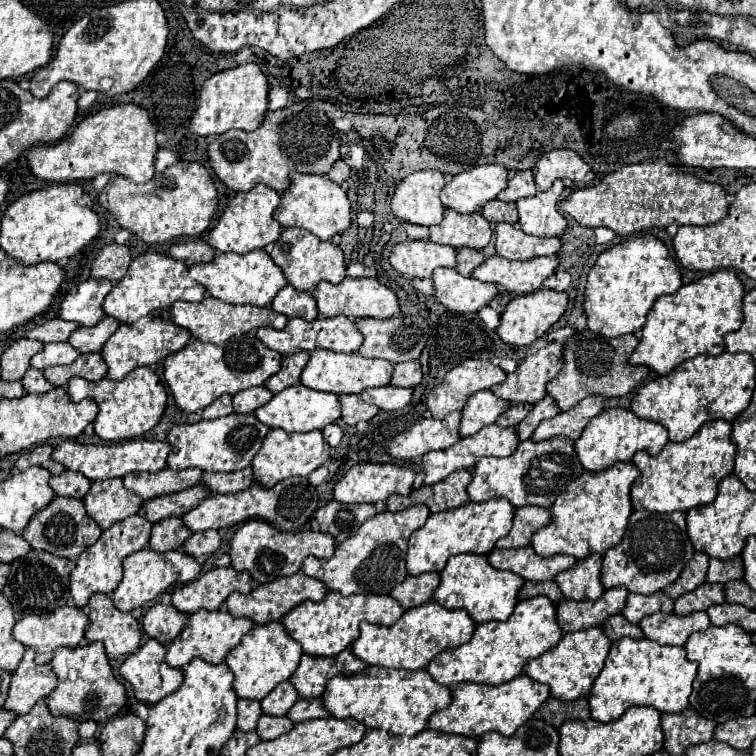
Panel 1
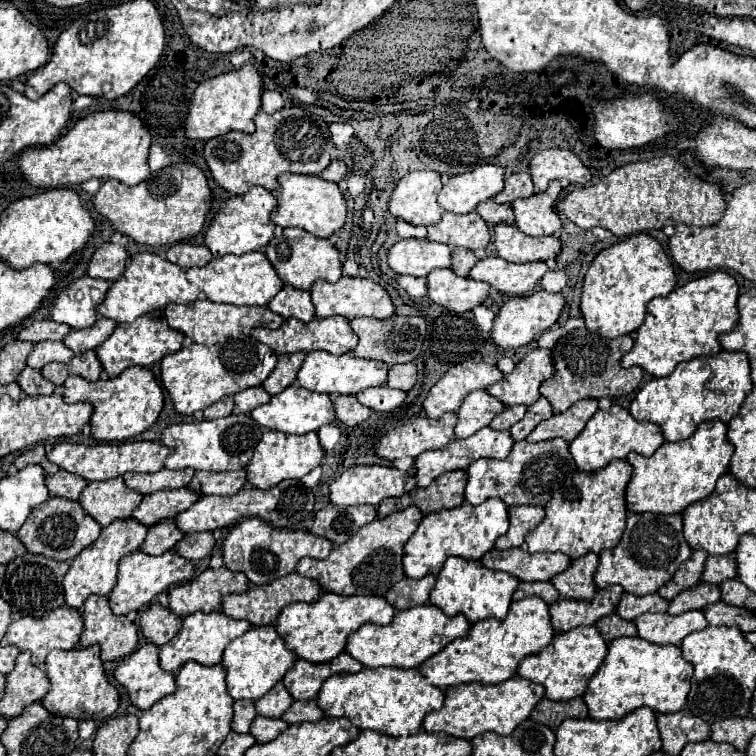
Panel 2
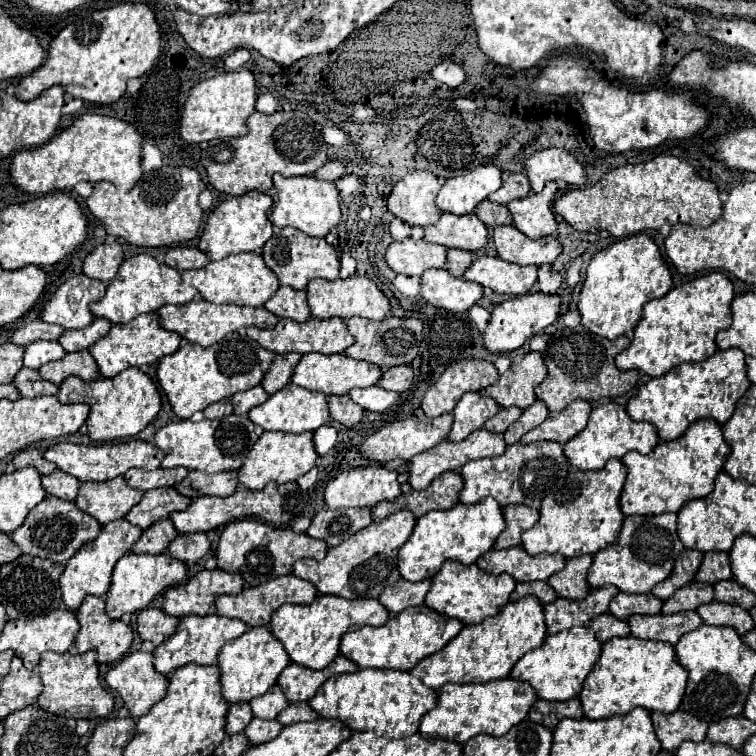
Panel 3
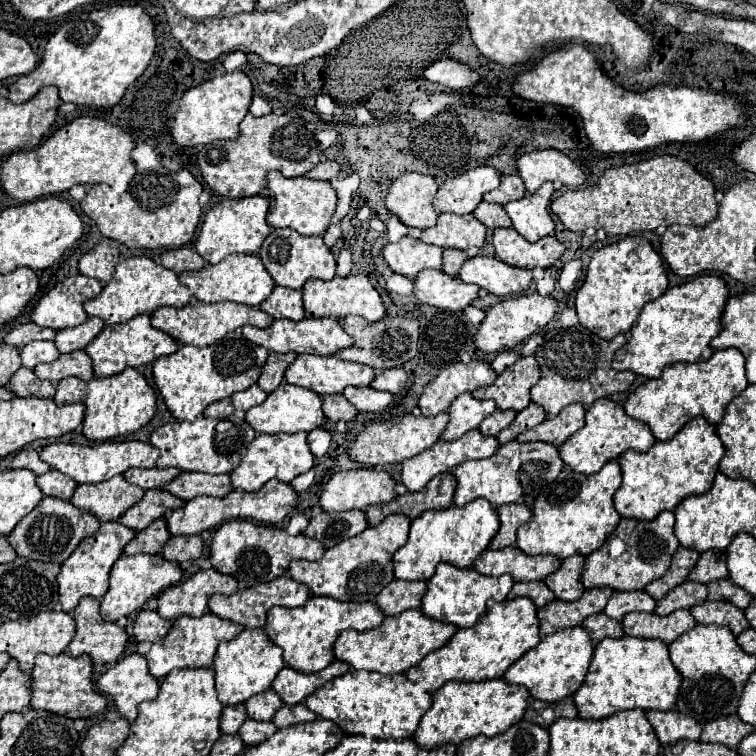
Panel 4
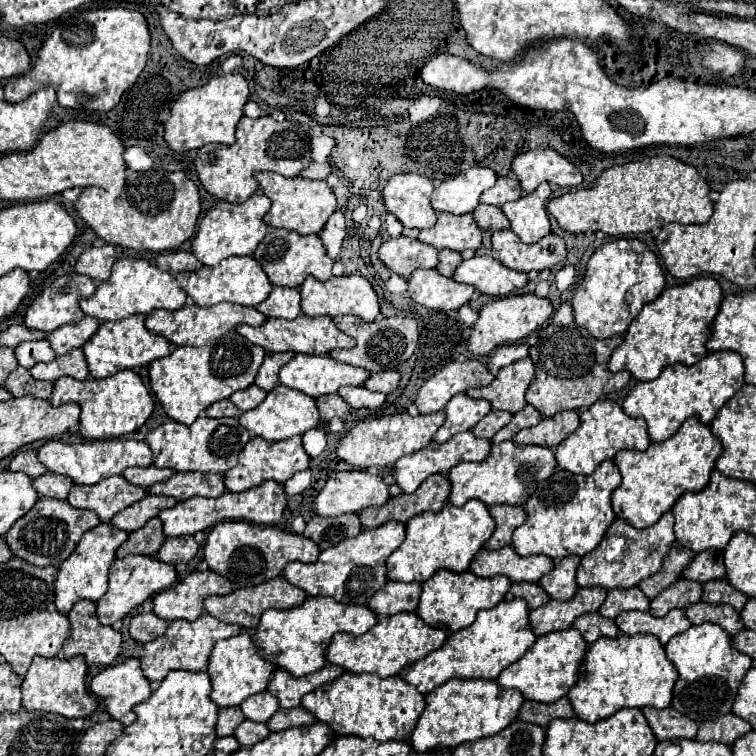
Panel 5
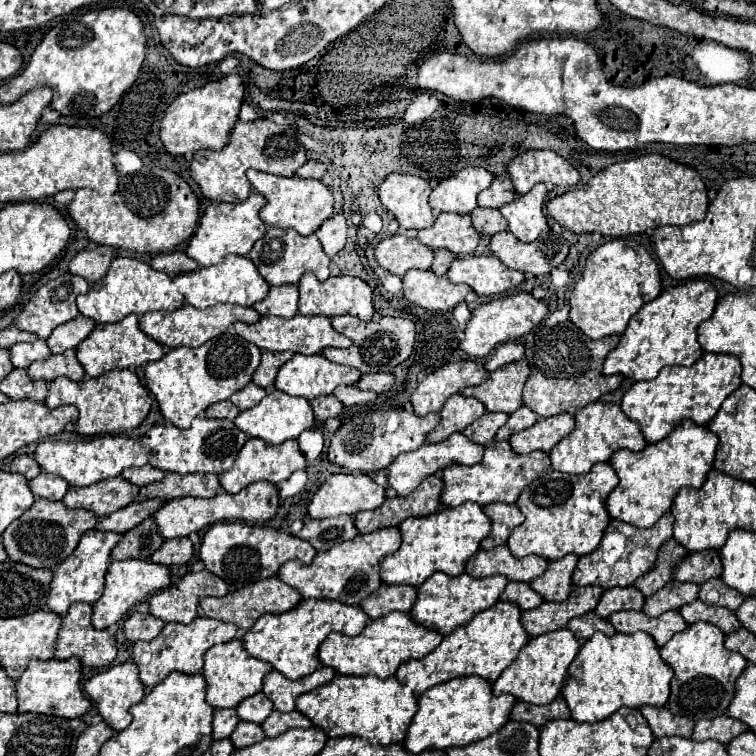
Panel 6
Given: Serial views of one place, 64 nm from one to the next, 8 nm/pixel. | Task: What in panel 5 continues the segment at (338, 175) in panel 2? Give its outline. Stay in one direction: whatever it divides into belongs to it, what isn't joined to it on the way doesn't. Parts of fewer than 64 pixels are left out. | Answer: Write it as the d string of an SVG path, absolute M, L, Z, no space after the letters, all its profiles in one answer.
M312 162L300 176L302 178L312 178L312 180L326 180L328 174L332 174L332 170L334 170L334 166L328 164L328 162L324 162L324 164Z

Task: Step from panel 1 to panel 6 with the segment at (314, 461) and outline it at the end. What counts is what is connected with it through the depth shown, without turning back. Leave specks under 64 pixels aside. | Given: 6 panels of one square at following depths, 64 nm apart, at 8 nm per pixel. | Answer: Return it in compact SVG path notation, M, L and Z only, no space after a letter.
M250 438L250 440L242 446L242 450L240 450L236 462L234 462L234 466L232 466L230 470L226 470L226 472L220 474L220 484L222 484L222 488L224 488L226 492L236 494L236 492L240 492L242 488L246 488L248 484L254 484L254 482L258 482L258 480L270 480L270 482L278 484L278 482L290 478L292 472L304 470L304 468L306 468L306 458L304 458L302 450L298 448L298 440L288 440L288 442L284 442L284 444L272 446L272 444L266 444L264 440Z

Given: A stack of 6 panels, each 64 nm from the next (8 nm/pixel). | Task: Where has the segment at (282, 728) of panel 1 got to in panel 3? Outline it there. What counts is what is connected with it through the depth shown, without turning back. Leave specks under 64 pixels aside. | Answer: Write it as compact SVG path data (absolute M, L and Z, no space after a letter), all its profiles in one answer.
M252 718L252 722L246 726L244 734L248 736L250 744L262 744L262 742L270 742L272 738L276 738L282 728L284 728L284 726L282 726L278 720Z

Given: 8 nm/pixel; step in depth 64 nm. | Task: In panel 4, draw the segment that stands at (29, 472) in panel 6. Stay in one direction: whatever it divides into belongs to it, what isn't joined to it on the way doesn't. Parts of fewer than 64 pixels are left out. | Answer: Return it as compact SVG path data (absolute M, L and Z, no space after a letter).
M24 448L24 450L20 450L14 456L12 468L28 468L34 474L40 476L40 474L44 474L44 472L50 470L50 464L46 464L44 460L40 460L40 456L38 456L38 452L34 448Z

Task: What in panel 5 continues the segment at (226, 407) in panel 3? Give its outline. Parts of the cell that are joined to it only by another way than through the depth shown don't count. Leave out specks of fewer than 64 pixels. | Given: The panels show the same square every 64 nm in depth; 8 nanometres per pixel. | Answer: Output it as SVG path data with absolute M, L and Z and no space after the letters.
M226 398L226 400L220 400L220 402L212 404L210 408L206 408L204 414L208 418L224 418L224 416L236 416L236 412L238 412L238 408Z

